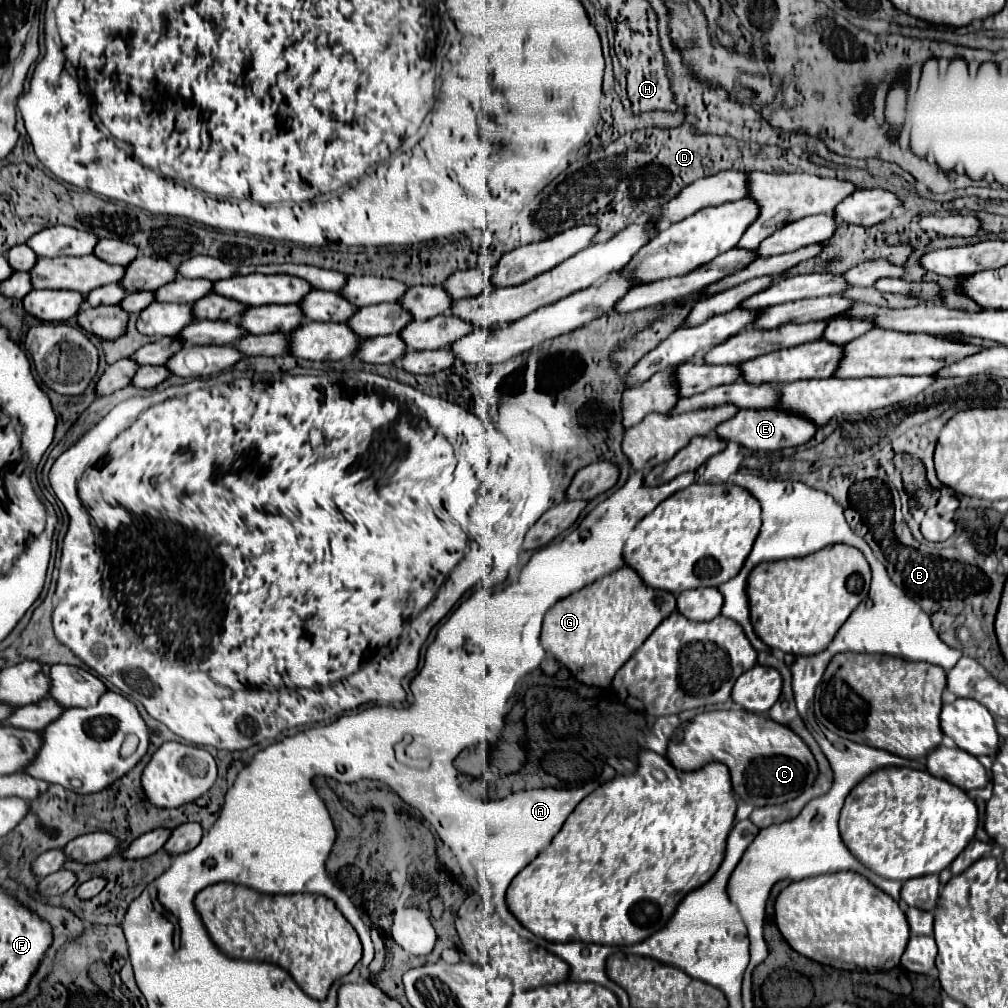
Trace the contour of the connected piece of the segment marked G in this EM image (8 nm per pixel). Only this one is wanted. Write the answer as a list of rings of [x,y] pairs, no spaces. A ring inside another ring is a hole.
[[[621,567],[593,585],[557,601],[543,619],[541,645],[567,667],[575,681],[607,687],[619,667],[643,645],[655,627],[675,611],[675,595],[645,587],[631,567]]]

